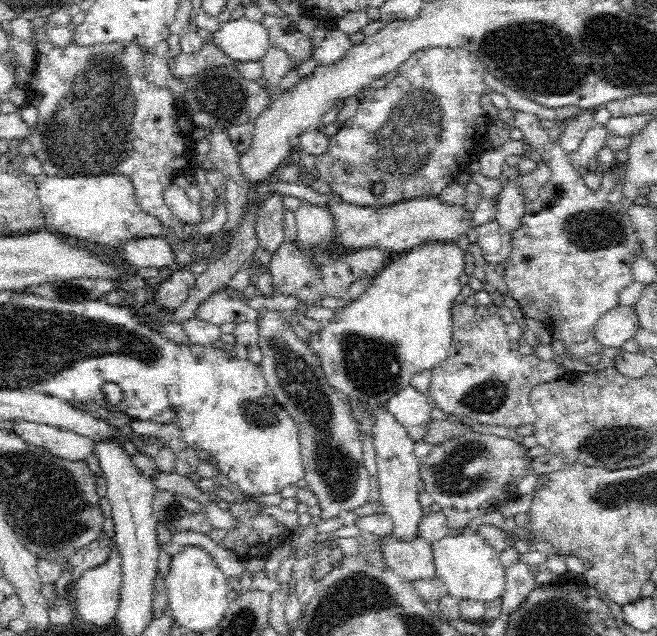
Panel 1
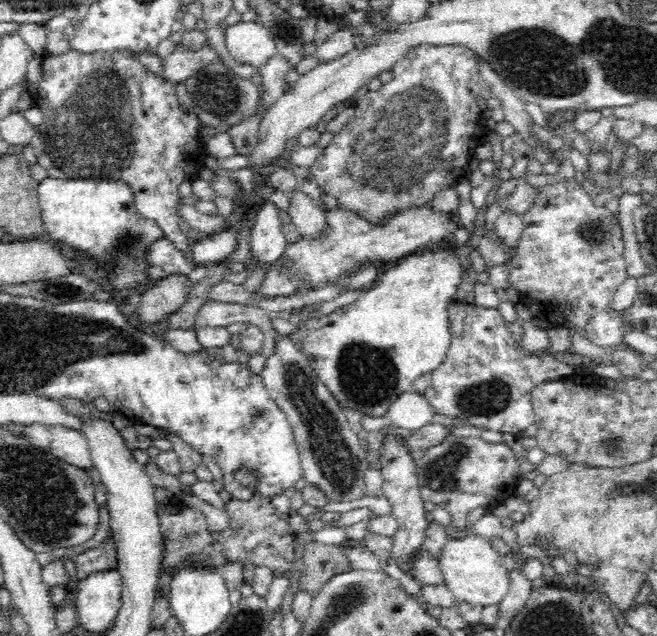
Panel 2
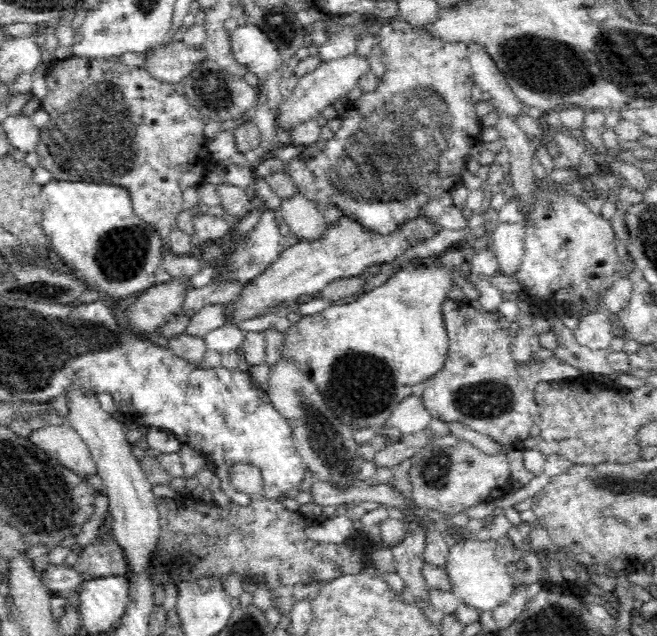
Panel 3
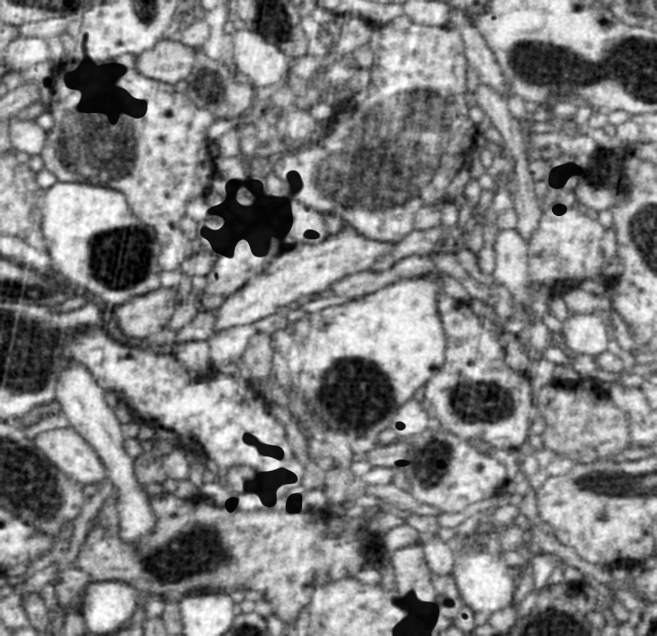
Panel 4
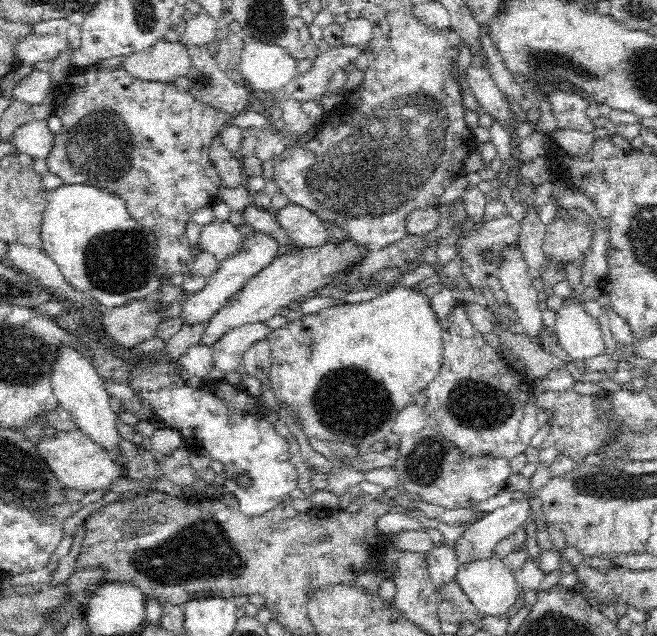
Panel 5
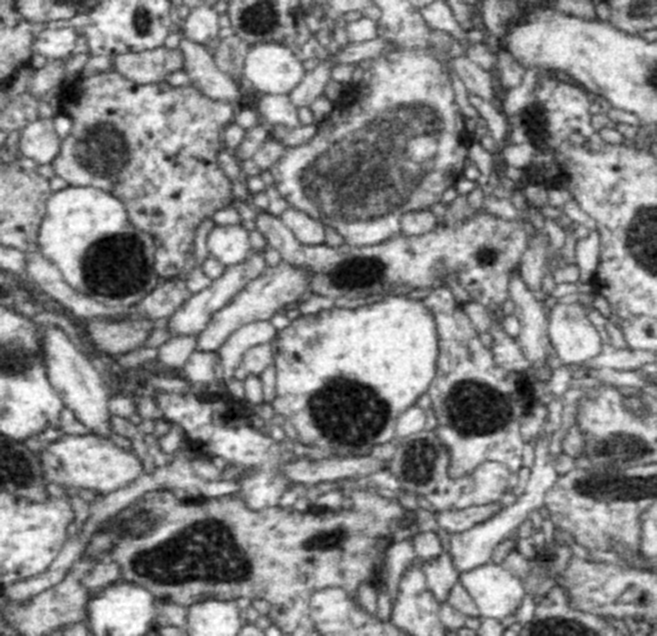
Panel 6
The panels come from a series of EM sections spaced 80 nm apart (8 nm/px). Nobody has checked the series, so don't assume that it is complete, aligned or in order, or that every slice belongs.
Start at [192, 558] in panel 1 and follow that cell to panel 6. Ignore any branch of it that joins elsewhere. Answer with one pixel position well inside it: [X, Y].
[214, 625]

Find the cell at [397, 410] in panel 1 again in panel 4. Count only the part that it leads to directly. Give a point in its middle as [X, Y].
[412, 419]

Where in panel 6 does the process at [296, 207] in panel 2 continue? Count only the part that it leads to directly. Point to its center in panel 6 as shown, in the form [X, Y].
[311, 232]

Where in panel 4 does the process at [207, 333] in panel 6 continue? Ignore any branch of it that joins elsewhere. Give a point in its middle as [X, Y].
[308, 269]

